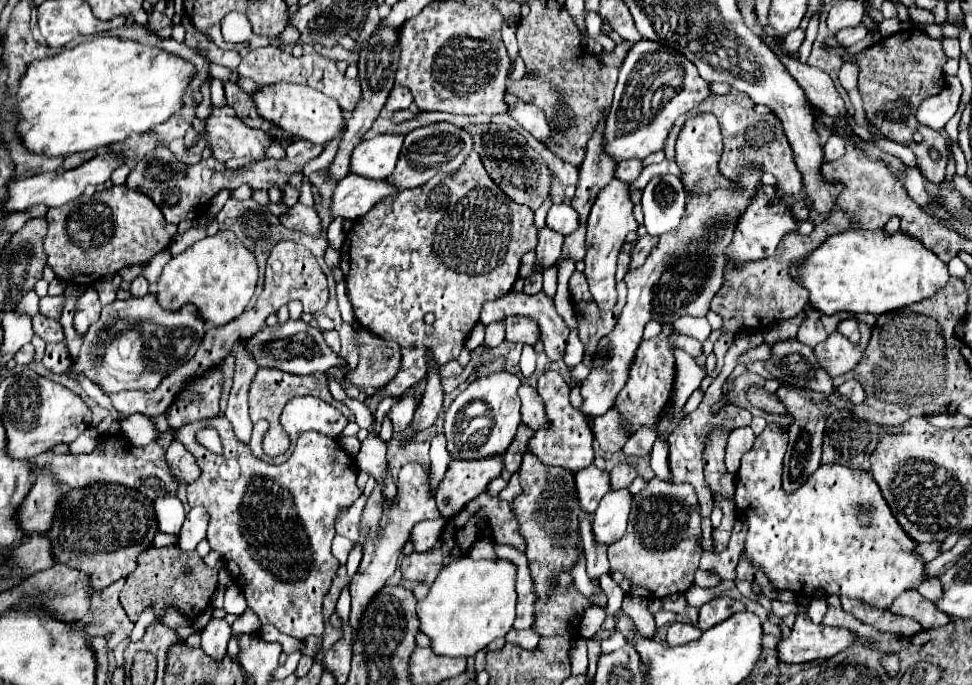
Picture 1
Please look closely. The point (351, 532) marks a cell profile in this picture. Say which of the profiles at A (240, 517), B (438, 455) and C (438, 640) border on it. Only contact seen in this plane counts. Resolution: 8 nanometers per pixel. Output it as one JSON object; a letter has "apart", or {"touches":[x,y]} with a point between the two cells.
{"A":{"touches":[354,500]},"B":"apart","C":"apart"}

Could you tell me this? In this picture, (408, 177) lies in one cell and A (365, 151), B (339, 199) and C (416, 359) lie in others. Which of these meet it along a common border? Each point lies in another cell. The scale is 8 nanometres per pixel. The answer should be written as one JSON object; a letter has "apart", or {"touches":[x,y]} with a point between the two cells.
{"A":{"touches":[398,156]},"B":{"touches":[394,184]},"C":{"touches":[437,173]}}

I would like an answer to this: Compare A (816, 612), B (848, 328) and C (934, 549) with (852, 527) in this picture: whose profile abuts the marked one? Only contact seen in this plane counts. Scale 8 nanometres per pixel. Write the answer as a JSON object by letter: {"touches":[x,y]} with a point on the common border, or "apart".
{"A":{"touches":[819,597]},"B":"apart","C":{"touches":[920,555]}}

